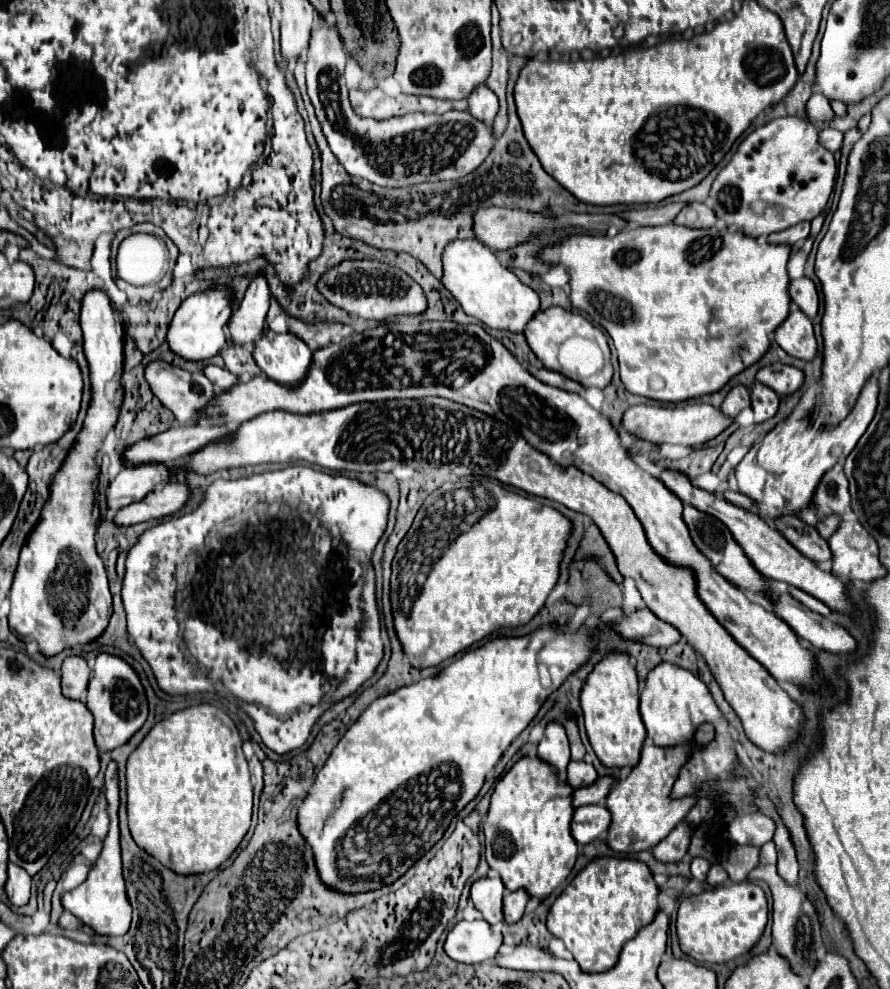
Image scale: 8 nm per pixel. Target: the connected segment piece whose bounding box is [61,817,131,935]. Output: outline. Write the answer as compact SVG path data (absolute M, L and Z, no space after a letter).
M117 817L115 829L111 829L111 827L113 825L109 825L109 833L105 837L105 847L103 847L97 863L89 871L87 881L83 881L79 887L67 891L61 897L61 903L67 911L71 911L77 919L81 919L85 925L89 925L95 933L99 933L99 935L125 935L129 931L129 923L131 923L131 905L129 905L129 899L125 893L123 875L121 875L119 817Z

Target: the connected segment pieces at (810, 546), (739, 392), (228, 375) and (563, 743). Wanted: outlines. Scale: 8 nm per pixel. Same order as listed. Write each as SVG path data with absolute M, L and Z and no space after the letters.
M799 517L781 519L781 523L777 523L777 529L781 531L781 535L785 535L785 539L789 539L789 543L793 543L793 547L797 547L811 561L831 561L833 555L827 541L817 533L815 527L805 525Z
M737 385L737 387L733 387L731 391L729 391L729 395L725 397L725 401L723 401L723 405L721 405L721 411L723 411L723 415L725 417L737 417L745 407L749 407L751 405L751 397L749 397L749 391L747 391L747 387L743 387L743 385Z
M207 365L207 367L205 367L205 375L207 375L207 379L213 381L215 387L221 389L223 393L229 391L231 387L235 387L235 385L241 381L241 379L239 379L237 375L233 375L231 371L221 369L221 367L215 367L215 365Z
M549 721L545 727L545 735L539 741L539 753L541 759L545 759L549 765L557 767L561 773L565 773L569 763L569 741L565 735L565 727L557 721Z

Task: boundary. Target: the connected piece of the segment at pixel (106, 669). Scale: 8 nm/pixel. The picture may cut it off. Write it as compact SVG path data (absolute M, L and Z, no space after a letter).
M99 653L95 657L93 679L89 681L85 703L95 717L95 739L101 751L113 751L127 743L143 727L149 715L147 695L137 671L125 659L111 653Z

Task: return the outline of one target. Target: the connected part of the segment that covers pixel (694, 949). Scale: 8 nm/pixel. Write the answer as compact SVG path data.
M751 881L725 883L711 887L701 895L685 897L677 911L677 937L681 951L697 963L727 963L749 951L759 941L767 925L767 897L763 889Z

